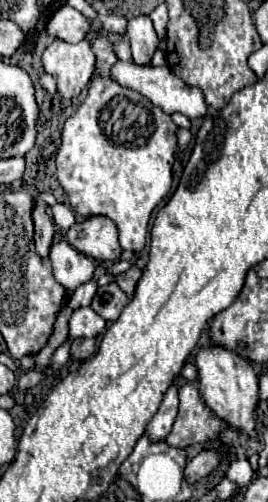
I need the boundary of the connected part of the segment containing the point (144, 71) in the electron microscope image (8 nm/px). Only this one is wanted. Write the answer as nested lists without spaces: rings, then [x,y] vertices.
[[[118,60],[116,66],[112,66],[112,78],[118,80],[122,86],[128,86],[128,88],[132,88],[132,90],[138,90],[138,92],[144,94],[154,106],[162,108],[166,114],[180,112],[180,114],[188,116],[190,120],[194,120],[194,118],[206,116],[206,112],[208,112],[208,104],[206,104],[206,100],[204,100],[202,90],[196,88],[196,86],[188,86],[186,82],[182,82],[176,74],[172,74],[172,70],[170,70],[168,66],[162,66],[162,68],[136,66],[136,64]]]

